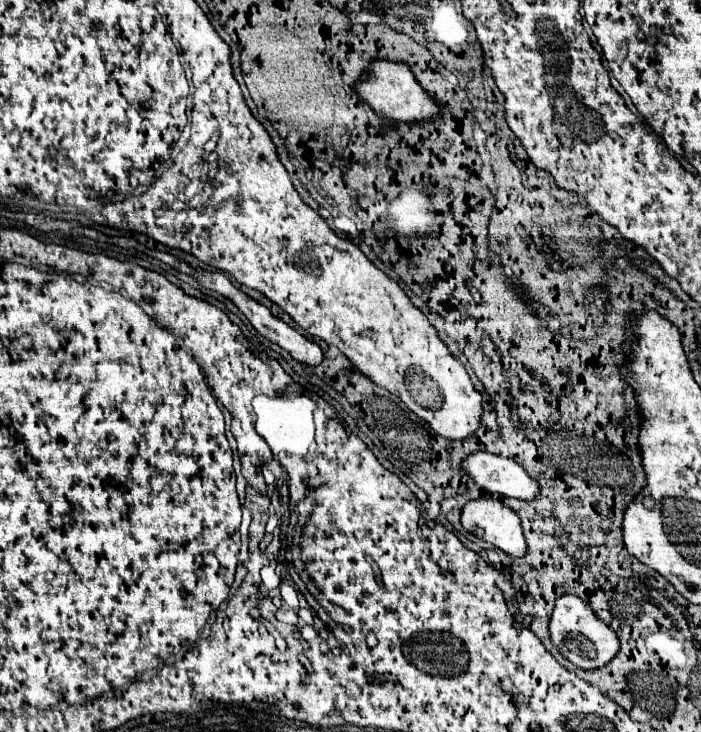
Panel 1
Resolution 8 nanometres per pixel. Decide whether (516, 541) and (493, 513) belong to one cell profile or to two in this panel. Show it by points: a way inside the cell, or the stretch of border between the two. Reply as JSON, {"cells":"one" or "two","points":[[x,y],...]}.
{"cells":"one","points":[[506,531]]}

